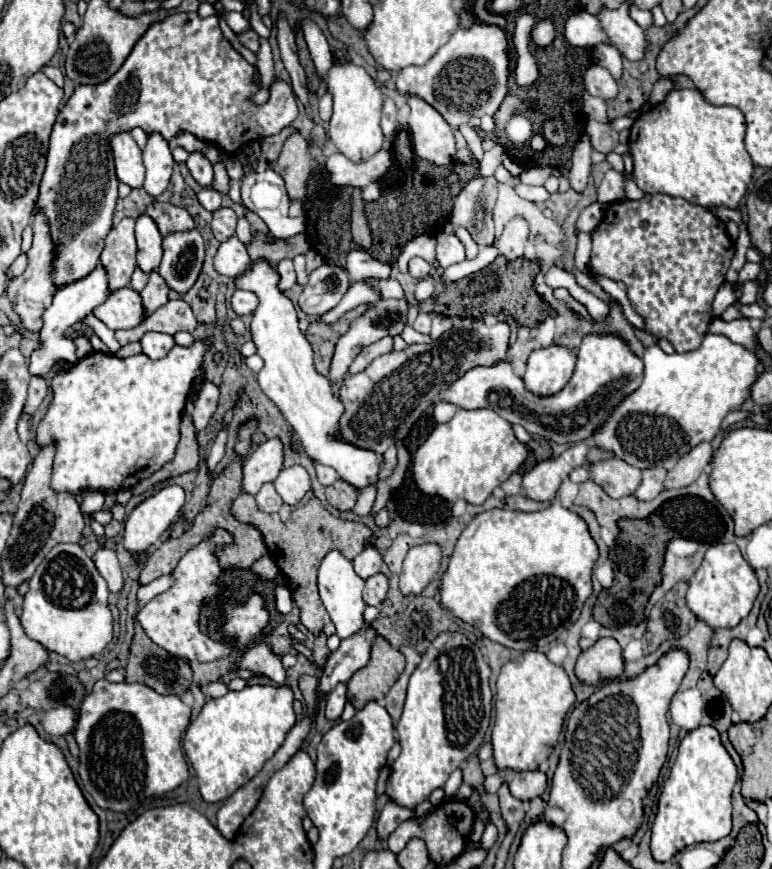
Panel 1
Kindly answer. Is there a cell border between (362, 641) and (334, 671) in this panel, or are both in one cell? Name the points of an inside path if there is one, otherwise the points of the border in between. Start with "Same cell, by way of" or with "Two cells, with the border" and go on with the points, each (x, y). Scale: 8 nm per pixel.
Same cell, by way of (354, 665)

